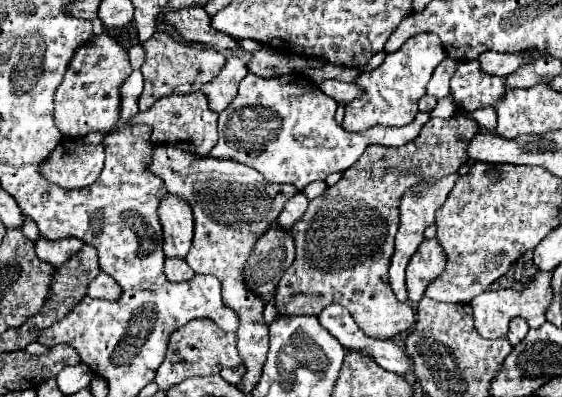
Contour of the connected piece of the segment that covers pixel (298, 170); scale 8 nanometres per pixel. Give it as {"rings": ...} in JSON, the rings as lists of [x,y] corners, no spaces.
{"rings":[[[248,72],[246,78],[240,82],[240,94],[236,96],[236,102],[232,102],[230,108],[226,108],[226,122],[218,122],[220,138],[208,156],[246,164],[246,166],[258,170],[272,184],[288,182],[288,184],[294,184],[298,190],[304,190],[306,184],[310,184],[314,180],[326,180],[328,174],[332,174],[332,172],[348,170],[360,158],[364,148],[368,148],[370,144],[398,148],[398,146],[412,142],[430,118],[426,112],[418,112],[414,122],[410,122],[408,126],[402,126],[402,128],[374,126],[364,132],[346,132],[342,126],[338,126],[334,122],[334,112],[336,112],[334,98],[326,96],[316,84],[312,84],[302,74],[294,72],[294,74],[278,76],[278,78],[262,78],[262,76]]]}

